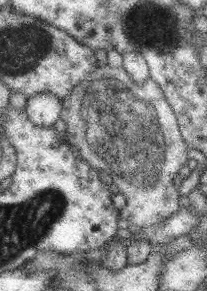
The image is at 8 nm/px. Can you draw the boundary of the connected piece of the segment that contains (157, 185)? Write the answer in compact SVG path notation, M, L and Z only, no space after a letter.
M110 64L92 73L69 99L64 100L62 119L68 124L69 141L79 148L83 157L99 171L110 174L119 192L127 199L120 217L130 225L158 227L164 225L182 207L179 204L178 188L173 185L179 169L189 161L189 146L180 132L177 116L162 88L151 78L143 85L135 83L129 72L123 68L111 68Z

